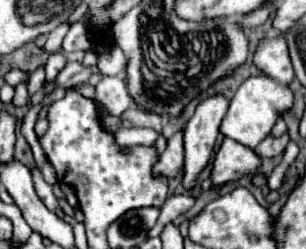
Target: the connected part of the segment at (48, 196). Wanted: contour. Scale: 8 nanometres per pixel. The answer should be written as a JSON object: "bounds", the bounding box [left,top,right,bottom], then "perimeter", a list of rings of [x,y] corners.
{"bounds":[33,169,59,211],"perimeter":[[[33,169],[33,183],[35,183],[35,191],[37,191],[39,199],[45,203],[45,207],[47,207],[49,211],[57,211],[57,209],[59,209],[59,203],[57,203],[57,197],[55,197],[55,193],[53,193],[53,187],[43,181],[39,169]]]}

